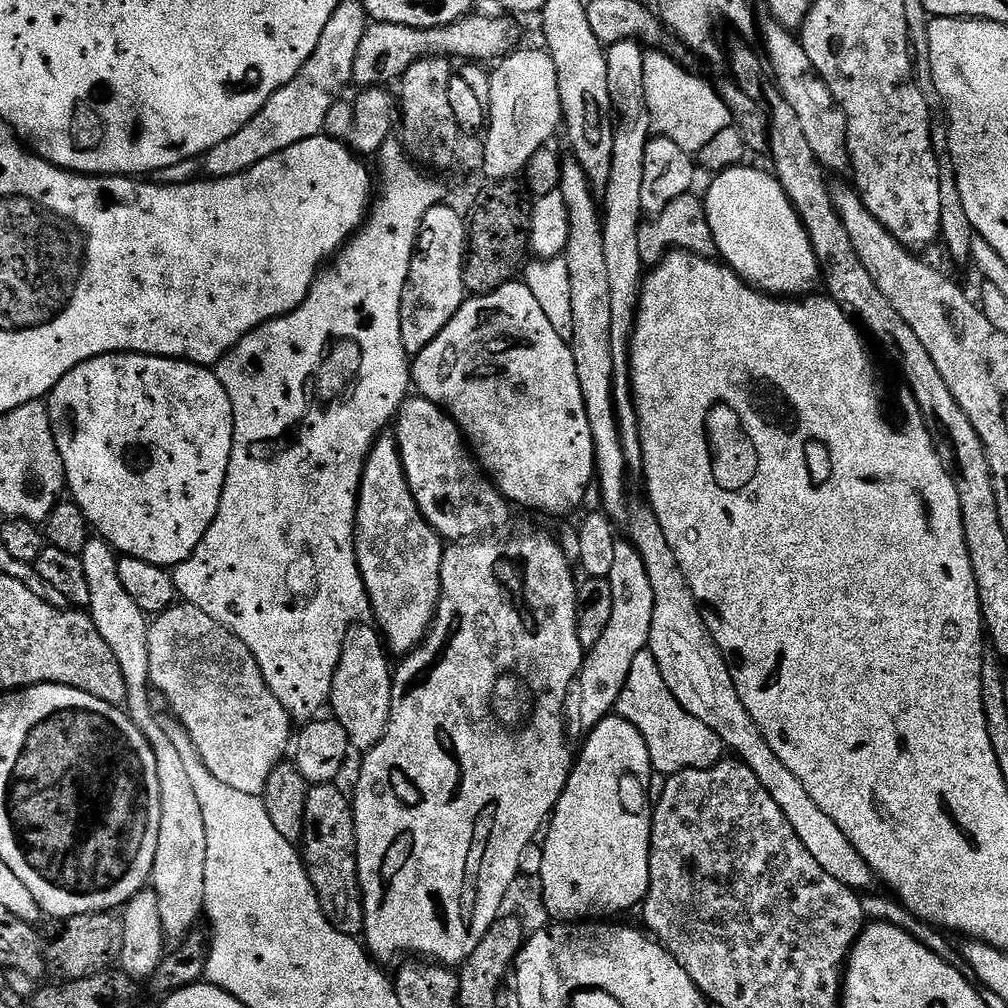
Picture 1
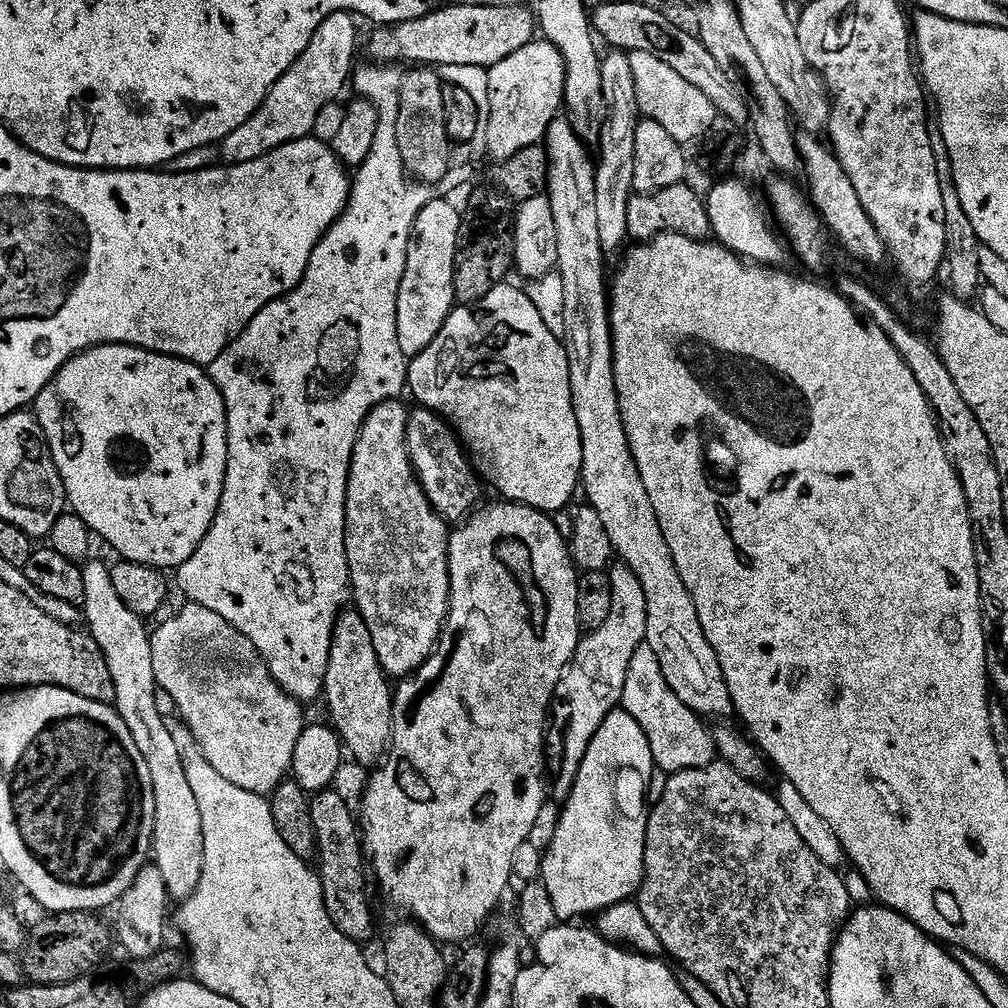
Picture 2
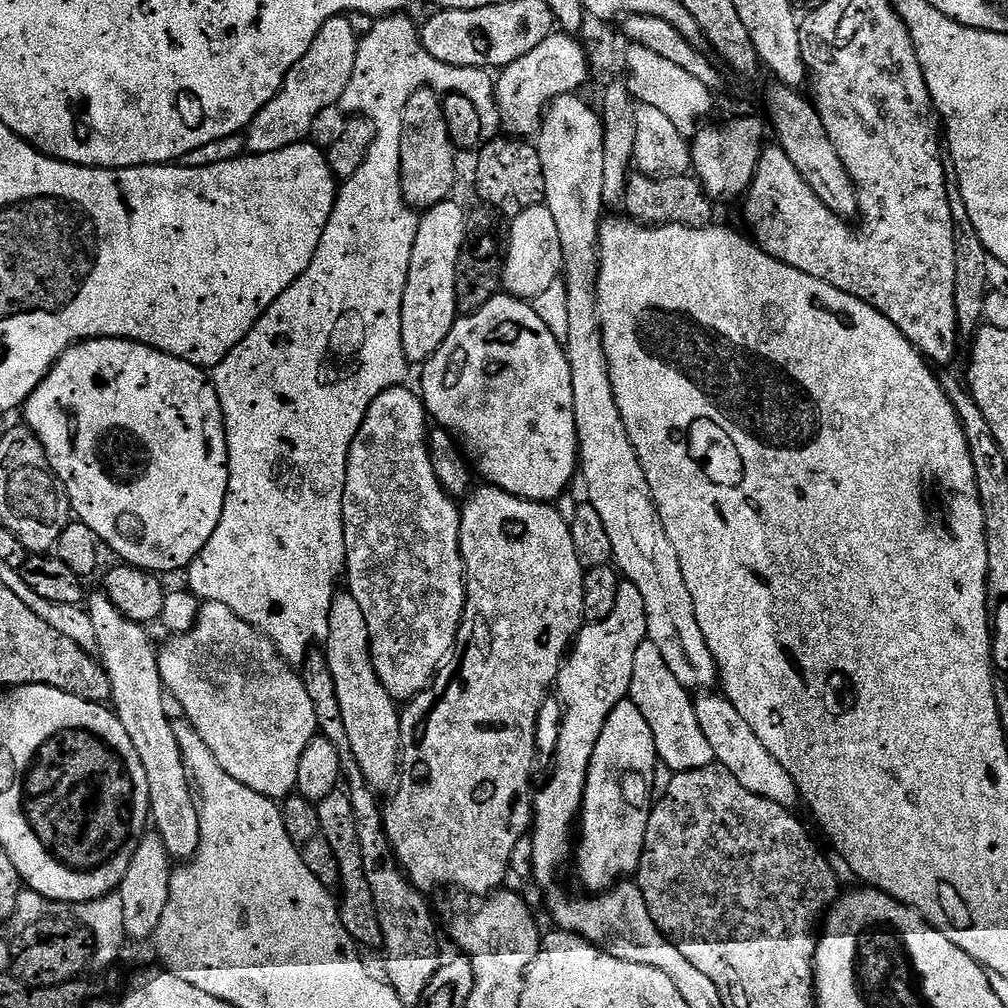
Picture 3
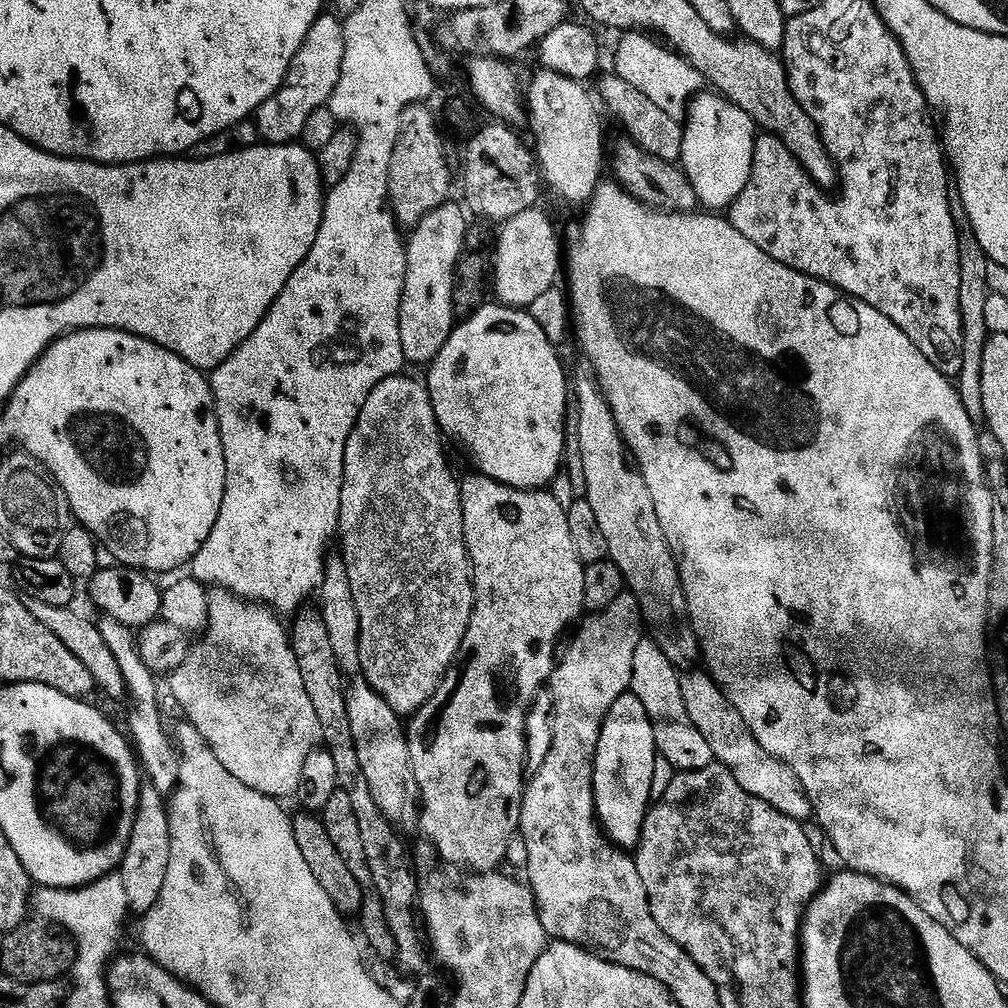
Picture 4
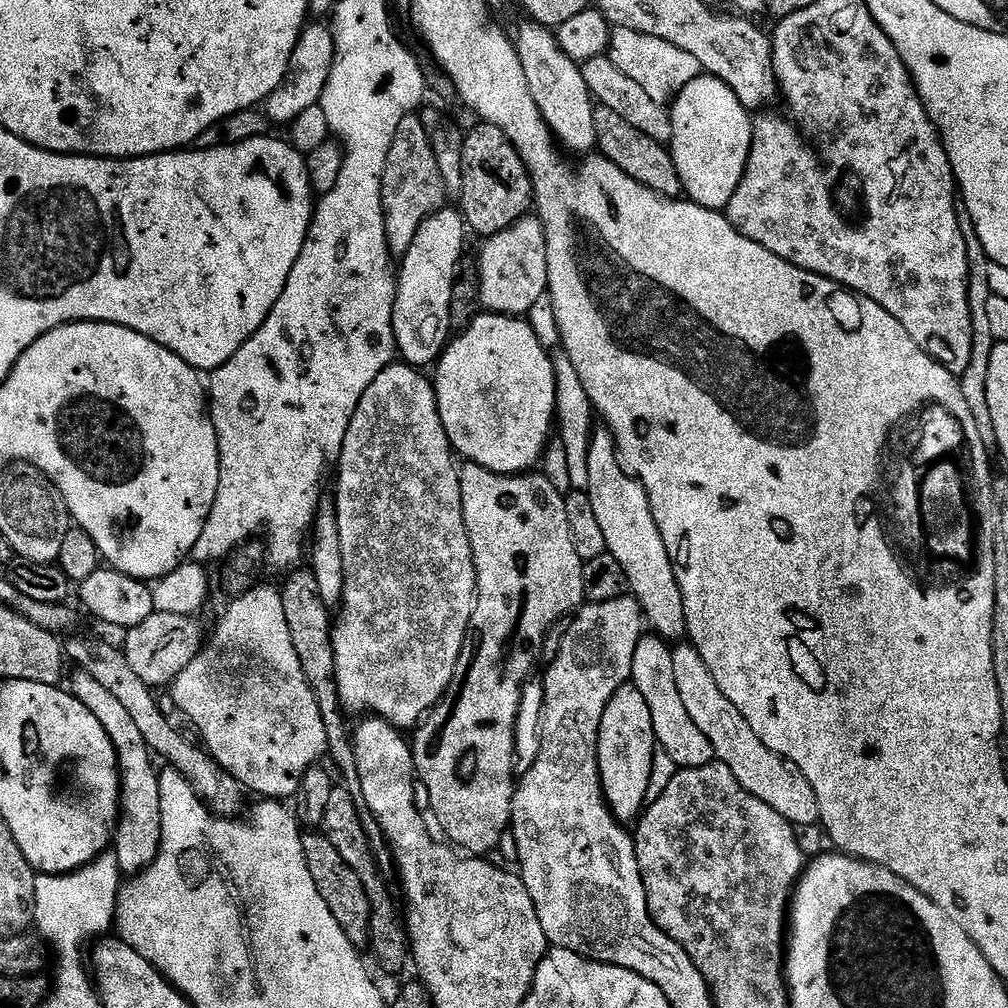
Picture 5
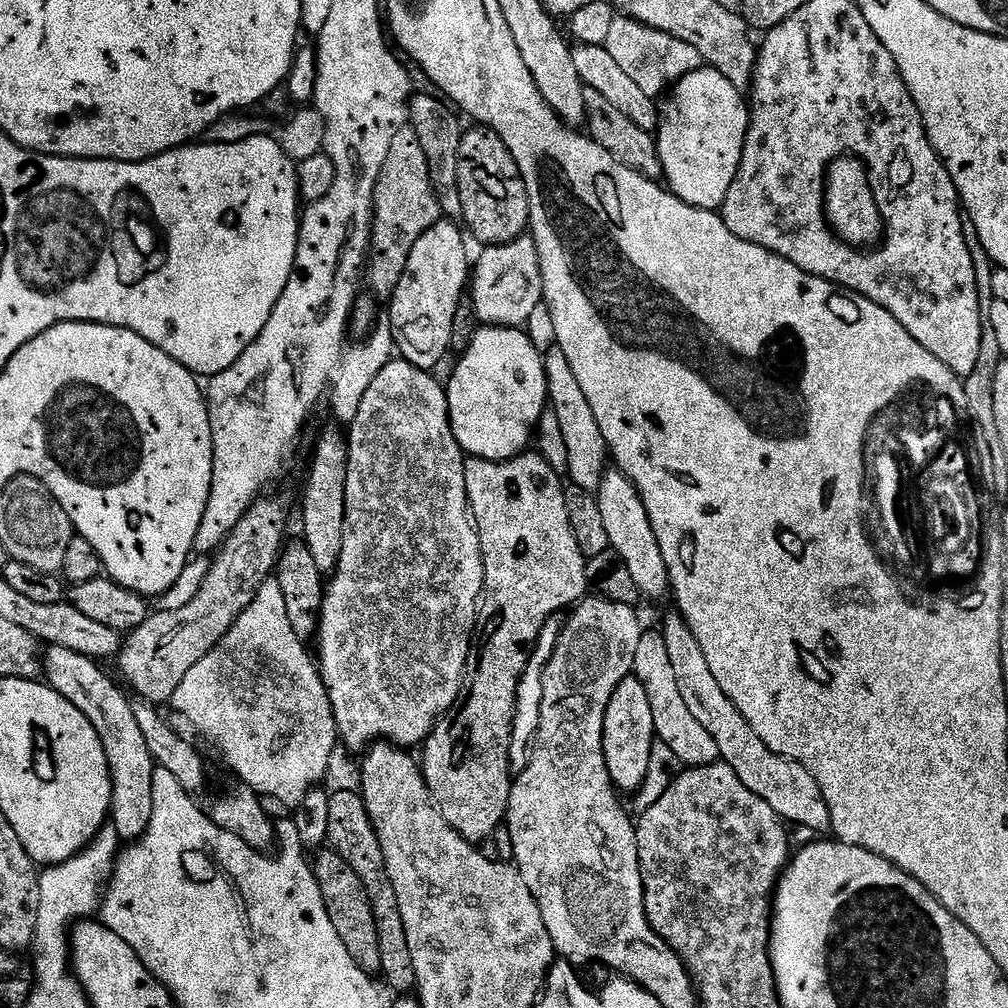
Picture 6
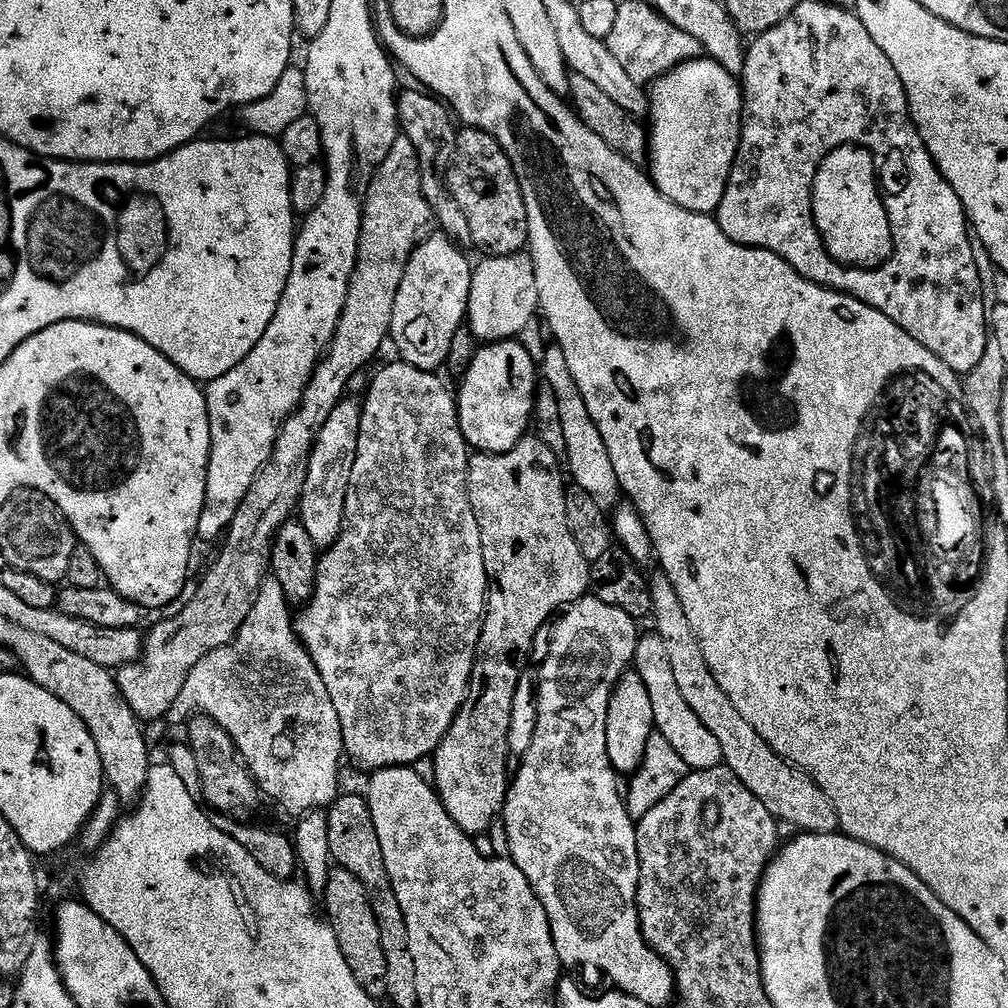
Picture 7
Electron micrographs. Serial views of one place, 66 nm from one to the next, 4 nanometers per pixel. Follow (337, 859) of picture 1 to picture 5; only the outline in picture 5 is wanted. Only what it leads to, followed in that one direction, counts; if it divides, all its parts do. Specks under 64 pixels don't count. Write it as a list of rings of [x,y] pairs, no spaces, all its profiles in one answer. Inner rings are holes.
[[[343,786],[333,787],[330,802],[326,805],[326,818],[322,825],[323,835],[342,854],[346,866],[358,874],[362,886],[366,886],[366,898],[370,898],[370,949],[376,955],[376,960],[388,972],[400,972],[410,964],[410,941],[406,931],[402,912],[396,909],[396,900],[388,889],[385,873],[380,871],[376,864],[375,854],[367,840],[366,831],[363,830],[362,818],[359,816],[358,806],[352,801],[350,794]]]

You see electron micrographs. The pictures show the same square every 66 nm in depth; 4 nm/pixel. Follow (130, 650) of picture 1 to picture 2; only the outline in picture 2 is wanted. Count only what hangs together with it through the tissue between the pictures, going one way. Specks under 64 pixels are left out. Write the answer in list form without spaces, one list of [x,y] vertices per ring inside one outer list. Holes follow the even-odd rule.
[[[92,558],[83,565],[84,570],[84,603],[82,605],[82,620],[86,625],[89,636],[98,642],[102,654],[106,658],[106,666],[110,666],[110,678],[114,678],[114,694],[116,695],[114,707],[116,713],[126,722],[126,730],[134,734],[134,742],[146,758],[146,766],[150,770],[150,783],[154,786],[154,834],[152,835],[151,859],[154,867],[162,874],[163,881],[168,887],[169,897],[173,901],[183,902],[192,895],[202,876],[204,865],[204,835],[202,834],[202,814],[198,810],[198,798],[194,798],[194,790],[190,787],[190,781],[186,778],[186,766],[182,766],[182,754],[178,754],[178,745],[166,730],[164,721],[165,713],[160,712],[158,697],[158,685],[154,674],[154,654],[152,653],[152,641],[150,628],[147,628],[145,617],[134,614],[118,593],[114,590],[111,567],[102,561]]]

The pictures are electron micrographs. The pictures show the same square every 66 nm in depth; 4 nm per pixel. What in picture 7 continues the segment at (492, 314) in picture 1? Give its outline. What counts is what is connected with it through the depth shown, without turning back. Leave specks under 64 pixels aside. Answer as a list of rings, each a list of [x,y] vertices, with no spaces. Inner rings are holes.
[[[511,339],[485,343],[459,381],[456,409],[460,429],[469,449],[476,452],[505,452],[524,439],[529,431],[528,423],[536,408],[538,364],[516,343],[520,342]]]

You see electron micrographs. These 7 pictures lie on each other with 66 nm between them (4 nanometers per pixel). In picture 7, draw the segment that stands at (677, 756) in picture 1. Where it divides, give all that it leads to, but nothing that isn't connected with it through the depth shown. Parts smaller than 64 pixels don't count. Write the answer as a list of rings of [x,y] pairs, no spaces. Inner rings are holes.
[[[655,634],[641,635],[639,642],[636,643],[634,670],[642,678],[642,683],[646,685],[646,690],[650,694],[650,706],[654,706],[655,731],[660,732],[662,738],[666,738],[666,742],[670,742],[670,746],[674,746],[674,750],[681,756],[682,762],[686,762],[688,769],[693,772],[701,772],[702,770],[721,767],[724,764],[722,746],[719,744],[718,738],[714,738],[714,734],[710,734],[710,730],[706,730],[706,726],[702,726],[698,714],[694,714],[694,710],[690,710],[686,698],[682,698],[682,694],[678,691],[678,682],[674,678],[674,669],[670,666],[666,642],[661,636]]]

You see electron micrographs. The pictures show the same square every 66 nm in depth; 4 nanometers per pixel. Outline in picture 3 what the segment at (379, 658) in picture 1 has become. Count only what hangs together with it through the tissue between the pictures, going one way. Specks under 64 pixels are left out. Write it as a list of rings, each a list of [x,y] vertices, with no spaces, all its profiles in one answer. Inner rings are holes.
[[[347,590],[337,591],[332,599],[326,657],[350,747],[365,775],[365,782],[373,790],[391,789],[398,776],[400,759],[400,712],[397,701],[393,700],[386,686],[382,686],[372,665],[366,614],[362,614],[362,606],[358,606]]]

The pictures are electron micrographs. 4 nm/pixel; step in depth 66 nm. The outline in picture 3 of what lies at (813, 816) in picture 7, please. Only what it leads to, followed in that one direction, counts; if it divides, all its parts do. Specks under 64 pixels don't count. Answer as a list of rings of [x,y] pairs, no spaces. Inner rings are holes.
[[[708,690],[697,695],[694,700],[698,726],[702,726],[702,734],[706,734],[706,742],[710,742],[710,750],[714,750],[715,763],[730,770],[730,774],[734,774],[734,778],[738,778],[738,782],[742,782],[742,786],[750,790],[750,794],[758,794],[783,808],[795,809],[795,804],[799,805],[801,798],[794,778],[790,778],[790,774],[780,765],[778,758],[774,758],[774,754],[770,754],[770,750],[766,750],[766,746],[758,742],[746,718],[742,718],[742,714],[734,710],[727,696],[723,694],[715,696],[716,694],[715,691]]]

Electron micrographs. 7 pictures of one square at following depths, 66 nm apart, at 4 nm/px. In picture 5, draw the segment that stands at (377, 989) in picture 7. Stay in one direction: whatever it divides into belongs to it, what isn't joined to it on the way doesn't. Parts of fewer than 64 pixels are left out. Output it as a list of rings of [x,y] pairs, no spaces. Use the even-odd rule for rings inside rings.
[[[308,834],[303,837],[303,841],[310,878],[314,878],[314,886],[318,886],[318,894],[322,894],[326,906],[330,906],[330,914],[334,914],[334,918],[338,918],[338,926],[342,926],[346,938],[350,938],[350,942],[357,950],[363,949],[363,944],[365,947],[370,940],[368,934],[370,898],[366,898],[366,886],[362,886],[358,874],[354,874],[354,870],[350,870],[350,866],[346,866],[342,854],[338,854],[338,850],[334,850],[334,846],[328,841],[327,836]]]

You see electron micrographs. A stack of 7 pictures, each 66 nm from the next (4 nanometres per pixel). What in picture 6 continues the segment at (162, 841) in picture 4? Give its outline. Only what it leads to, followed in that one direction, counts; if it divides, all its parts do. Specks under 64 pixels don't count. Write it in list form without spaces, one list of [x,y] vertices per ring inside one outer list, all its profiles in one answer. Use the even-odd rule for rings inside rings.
[[[49,647],[42,668],[46,673],[46,683],[62,694],[66,702],[74,702],[74,706],[78,706],[78,710],[90,718],[90,726],[98,730],[98,738],[102,738],[102,750],[106,750],[106,762],[112,775],[110,822],[118,830],[121,841],[139,840],[150,826],[154,814],[154,774],[157,765],[146,746],[146,737],[138,726],[138,718],[134,718],[129,693],[123,687],[120,689],[100,669],[103,667],[97,661],[74,654],[74,650]]]

